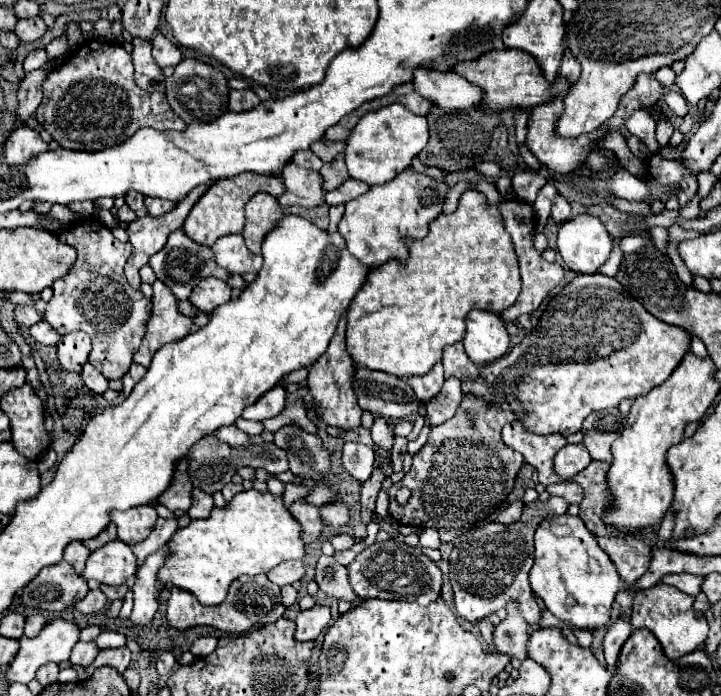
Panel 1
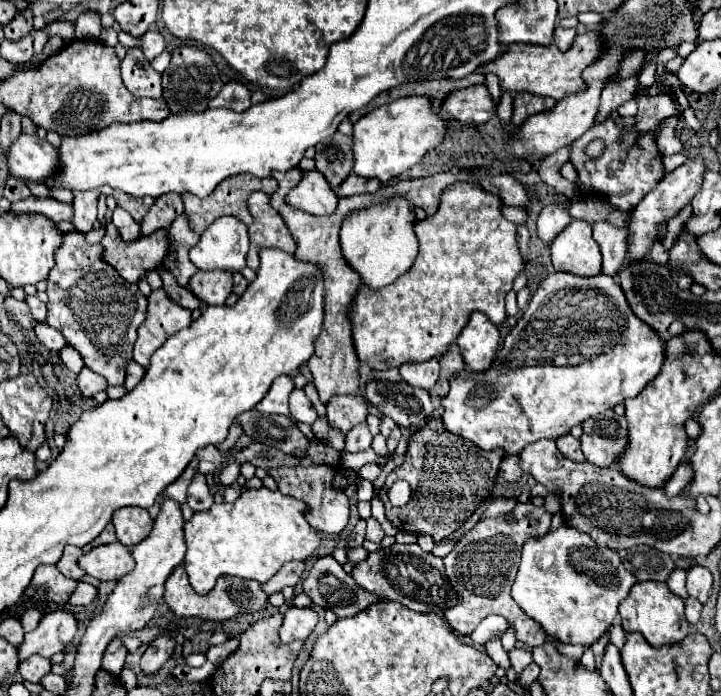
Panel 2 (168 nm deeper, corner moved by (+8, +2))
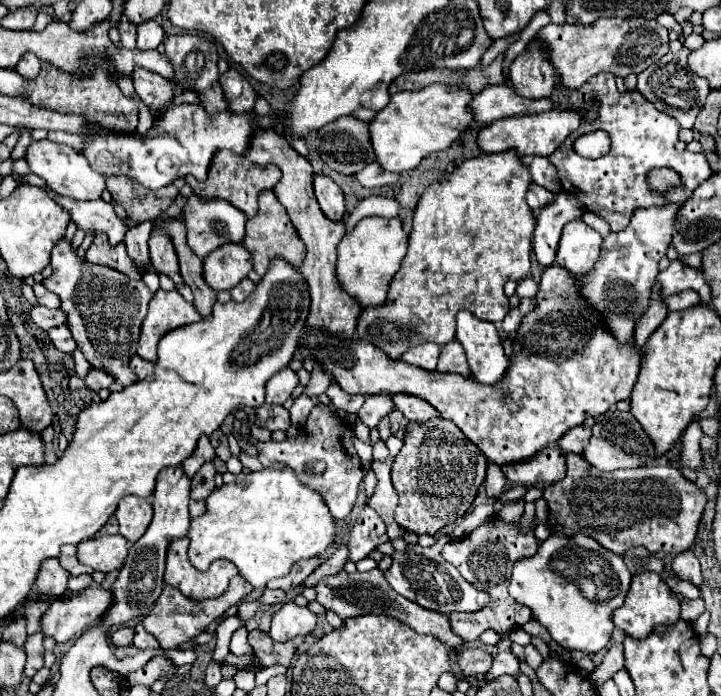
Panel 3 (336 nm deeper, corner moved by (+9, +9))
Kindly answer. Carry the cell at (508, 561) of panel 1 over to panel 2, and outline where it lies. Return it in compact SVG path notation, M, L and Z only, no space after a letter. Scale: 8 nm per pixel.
M532 502L518 504L514 508L516 522L506 522L502 518L482 518L472 530L468 530L452 548L452 552L444 558L446 578L456 590L458 604L444 612L448 624L460 634L472 634L478 622L490 614L500 614L514 622L518 634L516 638L528 646L540 646L546 642L544 628L516 606L510 596L512 582L516 578L516 570L520 564L522 546L530 536L542 536L550 530L552 514L544 506L534 506Z

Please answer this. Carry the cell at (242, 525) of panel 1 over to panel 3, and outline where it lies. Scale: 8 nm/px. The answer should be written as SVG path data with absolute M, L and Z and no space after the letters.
M279 465L279 469L265 467L261 471L251 471L241 481L217 487L207 497L205 515L191 519L189 539L189 559L195 569L207 571L215 559L229 559L253 587L265 587L269 579L287 575L293 563L323 553L335 539L335 519L317 491L299 483L291 467Z

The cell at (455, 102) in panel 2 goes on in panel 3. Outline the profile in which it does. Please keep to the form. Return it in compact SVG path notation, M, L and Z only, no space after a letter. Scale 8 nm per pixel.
M491 85L473 97L471 107L475 111L475 121L487 125L503 117L549 111L551 99L525 99L509 85Z

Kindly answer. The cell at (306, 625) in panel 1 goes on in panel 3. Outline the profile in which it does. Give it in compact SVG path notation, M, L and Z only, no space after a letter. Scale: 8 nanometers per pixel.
M293 601L285 603L271 621L271 639L289 641L297 635L309 635L317 625L317 617L307 607L297 607Z

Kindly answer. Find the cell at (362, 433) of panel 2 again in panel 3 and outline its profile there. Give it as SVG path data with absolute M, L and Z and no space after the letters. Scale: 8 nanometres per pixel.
M369 395L359 409L359 417L367 427L377 427L381 419L385 419L393 411L393 403L389 395Z

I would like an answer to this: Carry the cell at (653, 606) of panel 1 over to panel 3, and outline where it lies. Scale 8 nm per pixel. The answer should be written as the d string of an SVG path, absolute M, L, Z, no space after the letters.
M643 571L633 575L629 593L625 597L625 605L613 613L613 625L625 631L633 639L645 639L655 625L673 625L679 619L679 601L671 587L653 571Z

